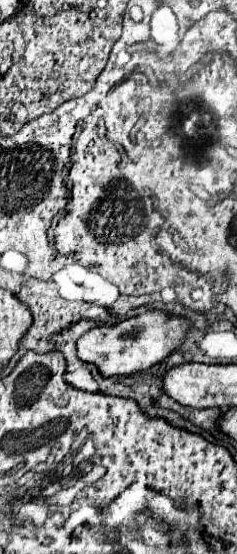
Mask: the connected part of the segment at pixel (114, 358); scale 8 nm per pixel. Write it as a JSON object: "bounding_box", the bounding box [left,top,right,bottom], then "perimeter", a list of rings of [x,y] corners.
{"bounding_box":[77,310,193,378],"perimeter":[[[147,310],[139,316],[127,318],[113,326],[91,328],[77,340],[77,356],[83,362],[97,364],[99,372],[105,378],[133,374],[133,372],[149,370],[155,364],[169,358],[173,352],[177,352],[185,344],[185,338],[189,336],[191,328],[193,324],[187,316],[171,314],[167,310]]]}

